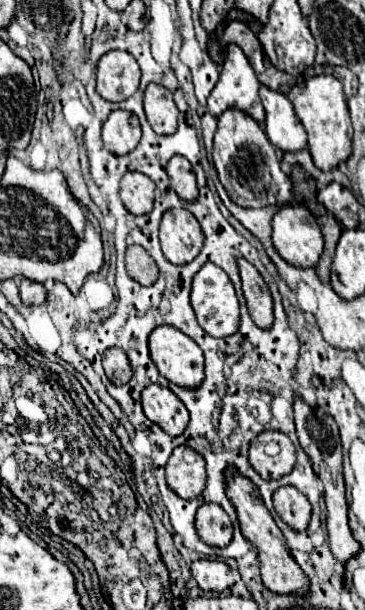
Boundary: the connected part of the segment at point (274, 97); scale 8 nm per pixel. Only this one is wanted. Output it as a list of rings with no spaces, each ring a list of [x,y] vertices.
[[[260,87],[260,99],[266,109],[264,131],[270,143],[282,151],[298,151],[306,147],[306,131],[284,93]]]

